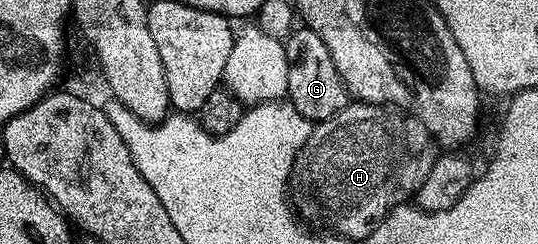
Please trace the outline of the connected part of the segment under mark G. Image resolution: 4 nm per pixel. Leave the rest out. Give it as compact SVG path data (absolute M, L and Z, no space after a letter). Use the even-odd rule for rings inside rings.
M298 26L286 37L284 43L290 63L286 96L295 110L311 122L327 120L344 110L348 103L348 93L336 70L336 62L332 62L332 54L328 54L328 46L324 46L320 34L305 26Z

